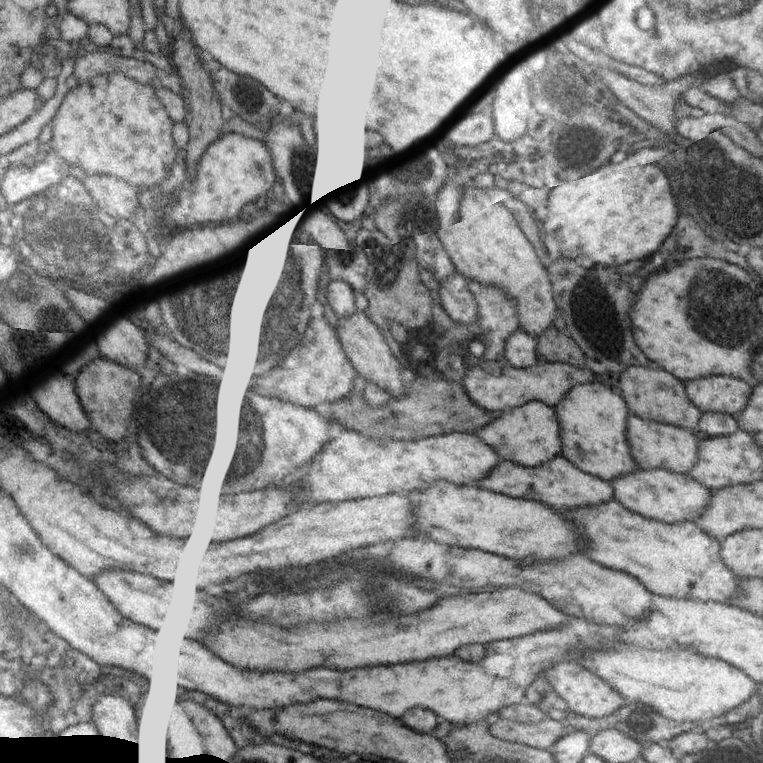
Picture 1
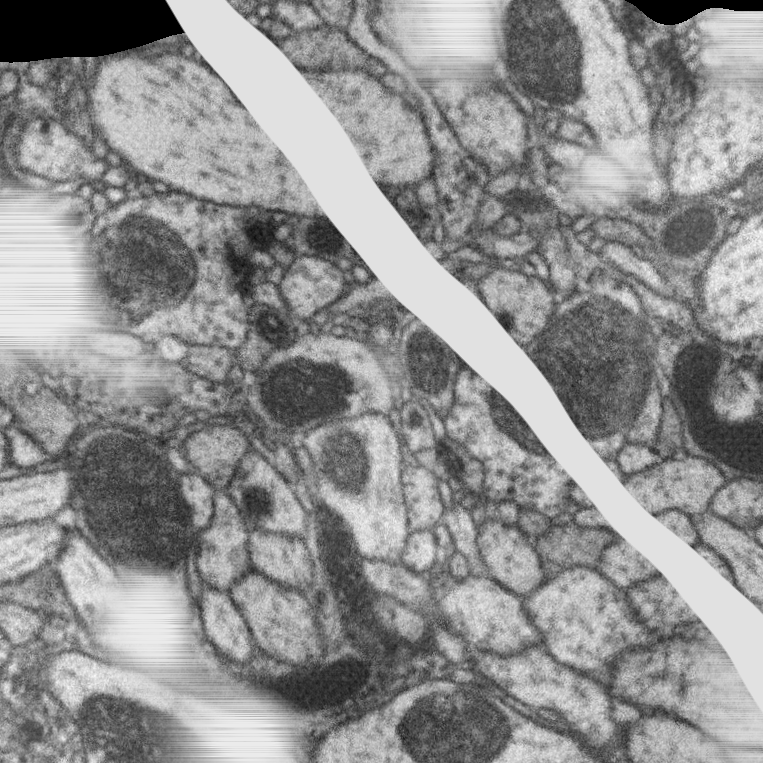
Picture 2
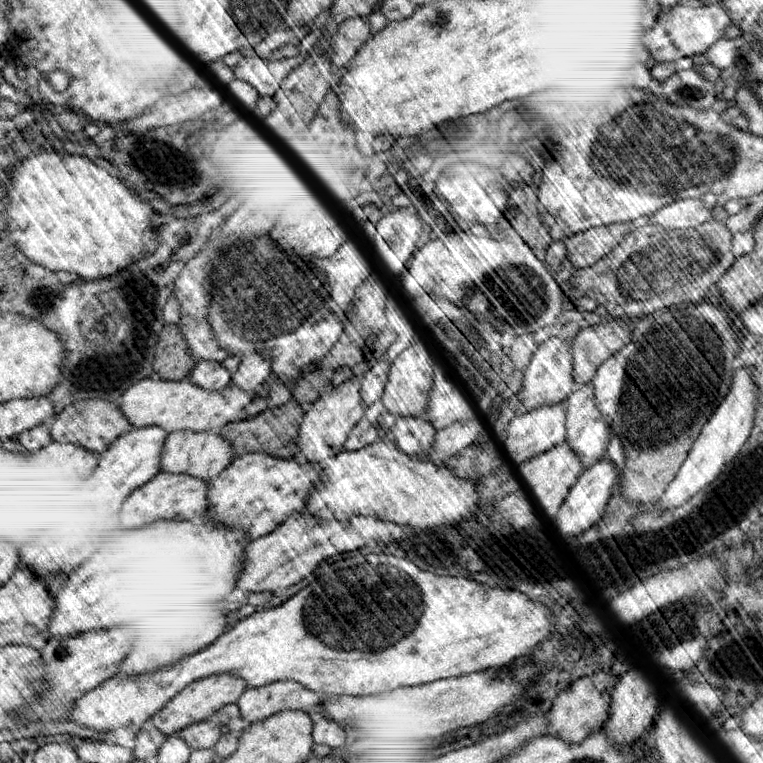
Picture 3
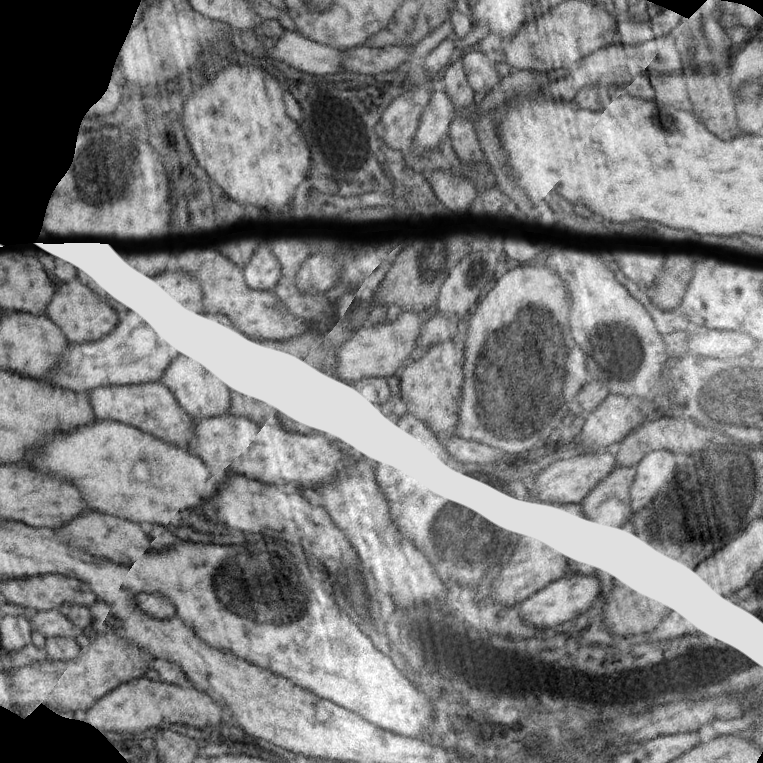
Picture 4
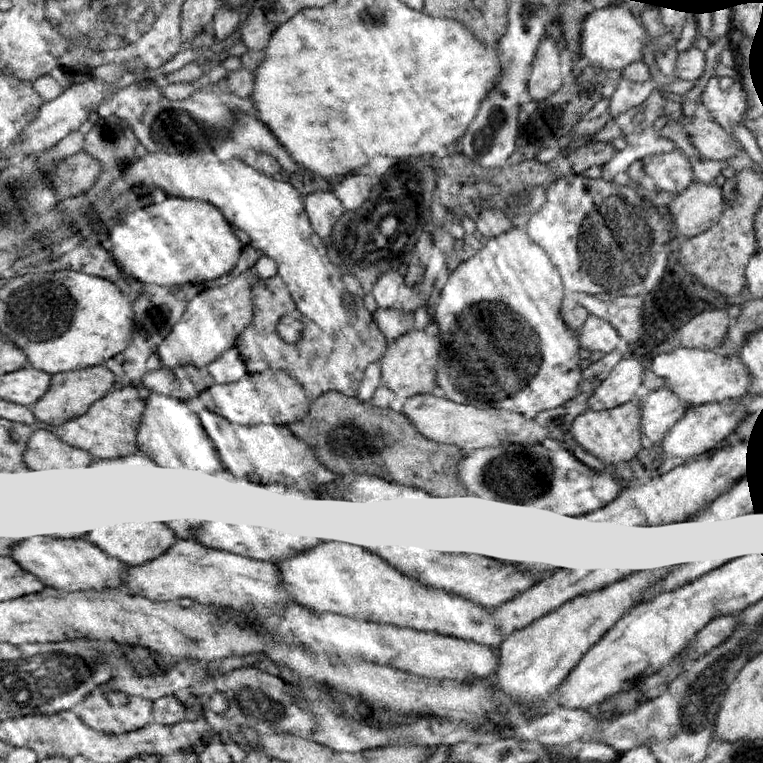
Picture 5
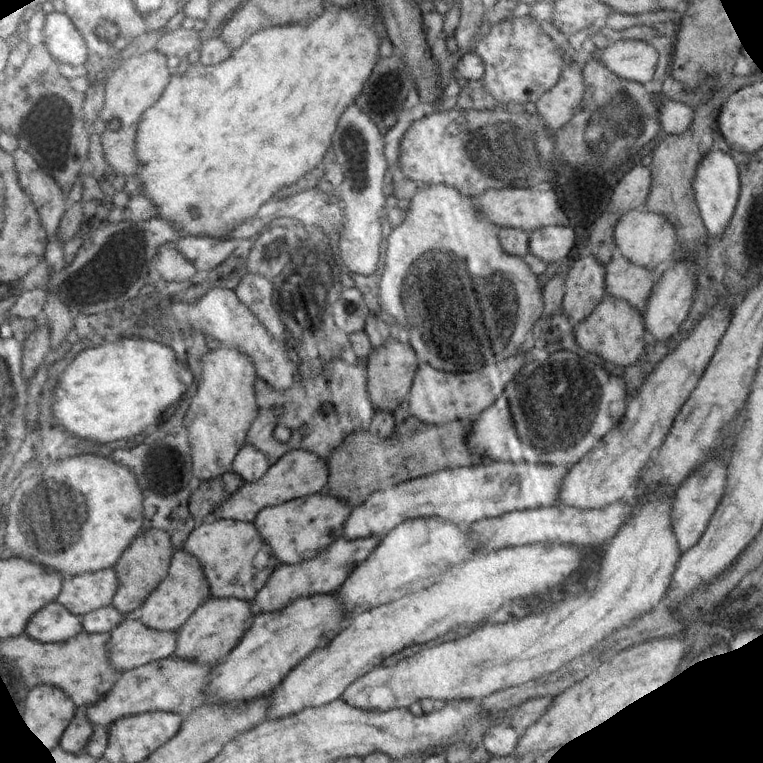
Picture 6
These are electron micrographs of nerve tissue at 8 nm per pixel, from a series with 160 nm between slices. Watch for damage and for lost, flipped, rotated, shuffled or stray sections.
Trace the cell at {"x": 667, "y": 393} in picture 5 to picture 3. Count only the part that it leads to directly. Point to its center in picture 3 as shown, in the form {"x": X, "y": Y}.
{"x": 589, "y": 430}

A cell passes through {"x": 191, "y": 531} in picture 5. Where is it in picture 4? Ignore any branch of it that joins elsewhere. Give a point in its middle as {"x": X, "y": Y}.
{"x": 144, "y": 345}

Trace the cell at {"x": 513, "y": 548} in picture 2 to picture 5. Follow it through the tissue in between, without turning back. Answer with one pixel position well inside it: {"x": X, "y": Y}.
{"x": 410, "y": 369}

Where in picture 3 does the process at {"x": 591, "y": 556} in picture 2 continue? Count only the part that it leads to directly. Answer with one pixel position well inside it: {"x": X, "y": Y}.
{"x": 276, "y": 432}

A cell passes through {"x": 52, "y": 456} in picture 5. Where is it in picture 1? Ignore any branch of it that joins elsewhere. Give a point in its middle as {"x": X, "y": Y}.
{"x": 735, "y": 459}

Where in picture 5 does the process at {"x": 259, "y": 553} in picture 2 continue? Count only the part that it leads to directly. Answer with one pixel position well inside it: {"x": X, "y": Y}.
{"x": 625, "y": 383}

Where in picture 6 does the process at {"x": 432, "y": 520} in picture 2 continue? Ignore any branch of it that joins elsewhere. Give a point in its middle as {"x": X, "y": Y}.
{"x": 436, "y": 398}

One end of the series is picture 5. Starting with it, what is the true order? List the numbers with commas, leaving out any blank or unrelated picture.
5, 6, 1, 4, 3, 2

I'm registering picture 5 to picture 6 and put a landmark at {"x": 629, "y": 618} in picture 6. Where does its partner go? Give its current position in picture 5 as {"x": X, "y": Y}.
{"x": 460, "y": 747}

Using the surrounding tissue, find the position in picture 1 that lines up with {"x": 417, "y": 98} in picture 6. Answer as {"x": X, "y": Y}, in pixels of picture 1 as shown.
{"x": 212, "y": 112}

